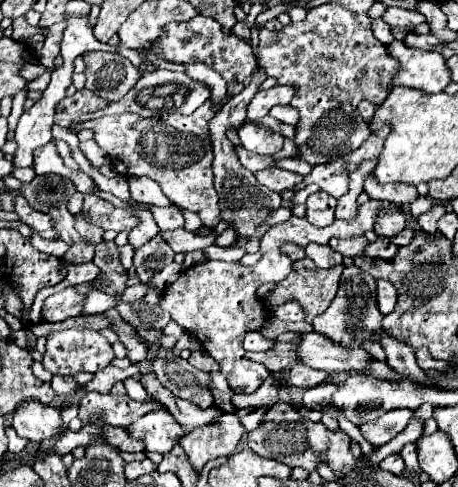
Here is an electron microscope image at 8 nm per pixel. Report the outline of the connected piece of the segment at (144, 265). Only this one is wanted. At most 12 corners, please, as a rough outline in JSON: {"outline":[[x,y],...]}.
{"outline":[[161,235],[135,249],[139,279],[149,281],[173,263],[175,253]]}

